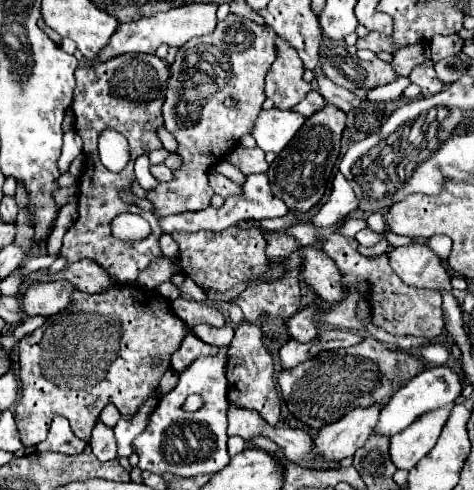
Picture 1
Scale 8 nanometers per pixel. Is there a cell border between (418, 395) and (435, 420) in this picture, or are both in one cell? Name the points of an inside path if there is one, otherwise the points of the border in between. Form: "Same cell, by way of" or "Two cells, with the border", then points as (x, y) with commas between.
Two cells, with the border (391, 436), (400, 434), (400, 431), (403, 431), (408, 425), (419, 419), (420, 415), (425, 415), (430, 411), (444, 407), (448, 403), (455, 402)

